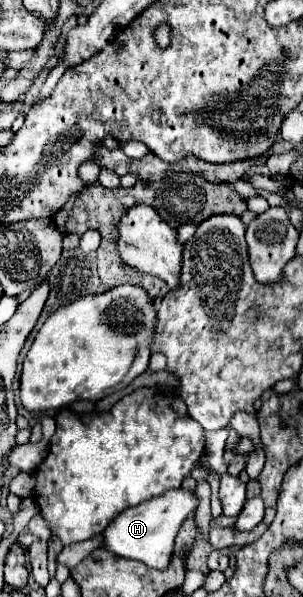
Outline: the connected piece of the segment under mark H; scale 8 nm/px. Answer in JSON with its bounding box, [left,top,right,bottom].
[101,488,199,570]

